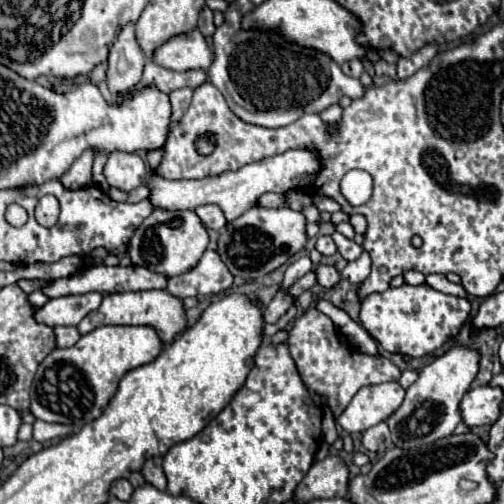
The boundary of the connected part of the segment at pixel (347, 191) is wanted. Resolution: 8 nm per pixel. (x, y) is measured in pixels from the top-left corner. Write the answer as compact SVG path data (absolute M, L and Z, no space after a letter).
M351 170L341 180L341 194L351 206L361 206L371 198L371 176L363 170Z

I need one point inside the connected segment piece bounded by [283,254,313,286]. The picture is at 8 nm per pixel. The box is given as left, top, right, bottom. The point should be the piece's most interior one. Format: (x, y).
(301, 266)

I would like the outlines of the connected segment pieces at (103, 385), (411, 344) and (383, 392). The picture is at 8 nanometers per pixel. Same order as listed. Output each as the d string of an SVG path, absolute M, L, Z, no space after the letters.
M101 326L81 336L75 346L53 350L37 368L31 386L31 414L43 422L83 426L103 414L127 370L149 364L163 344L151 326Z
M403 284L399 288L369 294L361 304L359 320L383 350L409 358L423 358L439 350L451 336L455 336L459 328L467 322L469 314L471 304L467 298L447 296L427 284Z
M383 382L373 386L363 386L339 416L343 430L355 434L385 422L405 398L405 390L397 382Z

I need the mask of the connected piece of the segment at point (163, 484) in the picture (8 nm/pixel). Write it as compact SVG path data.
M159 456L145 460L141 474L143 474L143 478L145 478L151 486L155 486L157 490L161 490L161 492L167 490L167 480L165 480L163 466L161 466L161 458L159 458Z

